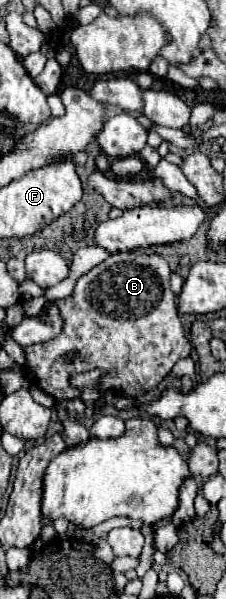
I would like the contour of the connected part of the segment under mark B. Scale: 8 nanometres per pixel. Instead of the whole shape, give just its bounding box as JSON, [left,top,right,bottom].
[24,252,192,400]

